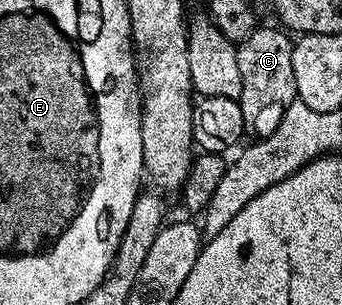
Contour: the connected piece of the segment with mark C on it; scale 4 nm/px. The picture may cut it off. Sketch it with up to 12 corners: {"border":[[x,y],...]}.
{"border":[[289,32],[238,45],[240,111],[255,138],[296,100]]}

